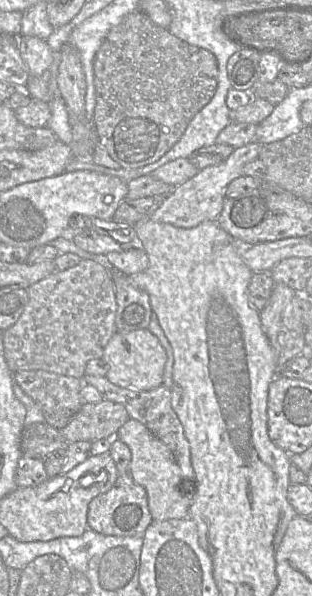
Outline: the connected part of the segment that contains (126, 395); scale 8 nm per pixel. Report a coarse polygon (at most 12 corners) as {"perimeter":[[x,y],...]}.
{"perimeter":[[83,376],[104,400],[122,404],[172,451],[195,486],[190,446],[163,384],[130,390]]}

